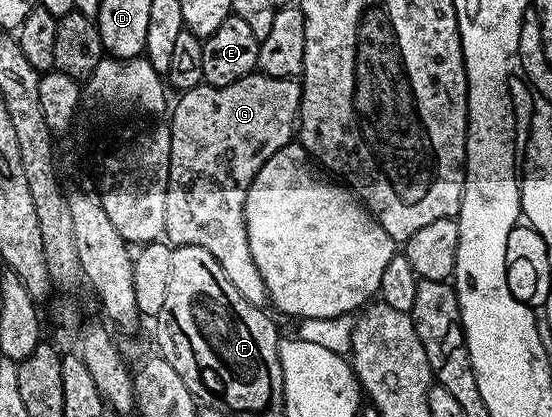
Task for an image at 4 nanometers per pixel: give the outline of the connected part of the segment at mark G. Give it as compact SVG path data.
M254 72L226 86L202 84L180 95L173 119L167 122L171 132L171 160L167 180L164 237L173 246L203 248L219 260L219 268L227 280L235 284L239 296L247 304L264 307L269 293L255 268L245 228L245 201L251 188L251 180L279 152L279 148L290 145L295 138L295 127L301 113L301 83L295 78L276 78Z

